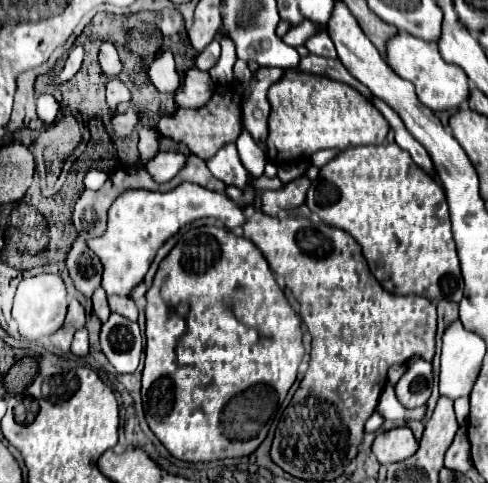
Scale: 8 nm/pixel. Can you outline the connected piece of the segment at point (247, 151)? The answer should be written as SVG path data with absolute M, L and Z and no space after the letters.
M243 125L243 133L237 137L237 151L239 157L243 161L243 165L247 167L251 177L261 177L263 169L265 169L265 151L255 143L255 139L251 137L251 133L247 131L247 127Z

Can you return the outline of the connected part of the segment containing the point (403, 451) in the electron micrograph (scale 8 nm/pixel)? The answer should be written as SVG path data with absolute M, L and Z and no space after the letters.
M393 427L385 433L379 433L373 441L373 455L381 465L393 463L393 461L403 461L411 457L417 451L417 441L411 433L409 427Z

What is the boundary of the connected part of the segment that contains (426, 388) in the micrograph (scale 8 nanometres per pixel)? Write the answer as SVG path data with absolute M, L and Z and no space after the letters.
M417 359L407 365L403 377L395 385L395 393L397 393L397 399L405 407L413 409L413 407L421 407L427 403L431 395L431 387L433 387L431 363Z

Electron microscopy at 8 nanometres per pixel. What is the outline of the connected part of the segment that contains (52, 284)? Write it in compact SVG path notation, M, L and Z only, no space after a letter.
M41 273L41 275L25 277L17 285L15 303L13 303L13 319L19 325L21 337L29 341L37 341L39 337L53 335L63 325L65 313L67 313L67 293L65 293L65 285L59 275Z

